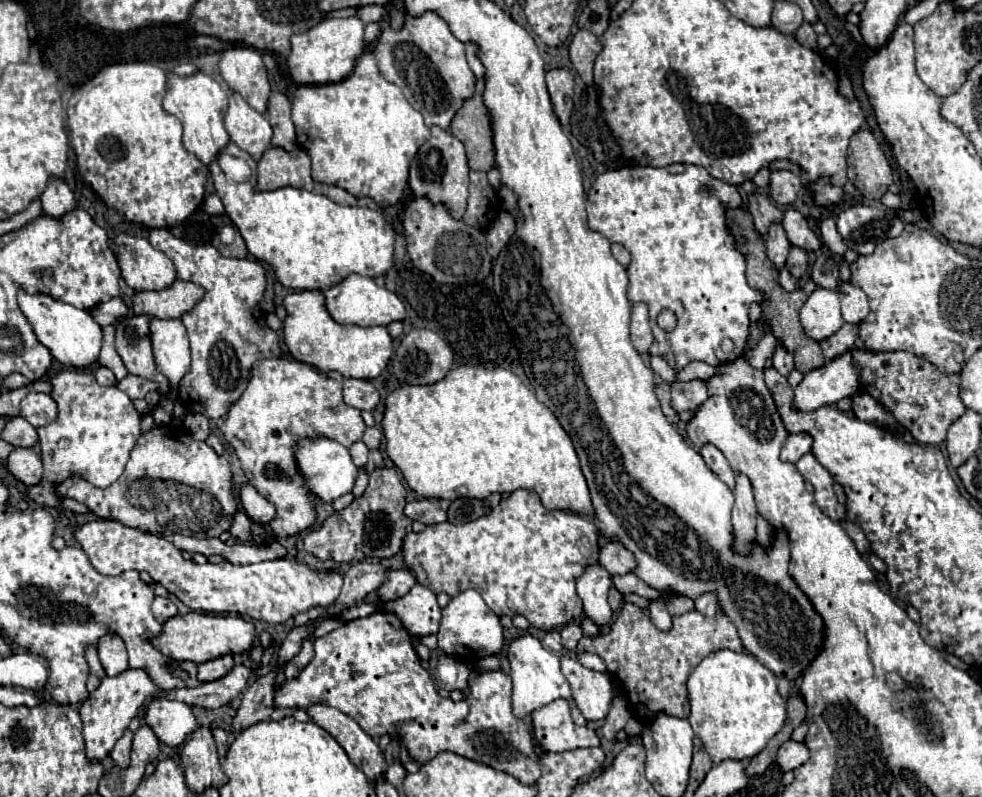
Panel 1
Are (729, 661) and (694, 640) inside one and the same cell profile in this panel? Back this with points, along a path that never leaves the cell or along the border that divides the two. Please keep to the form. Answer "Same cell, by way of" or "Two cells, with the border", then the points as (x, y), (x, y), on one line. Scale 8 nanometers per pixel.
Two cells, with the border (688, 718), (690, 716), (690, 700), (687, 692), (687, 682), (693, 670), (703, 661), (703, 658), (722, 649), (729, 649), (733, 652), (744, 651)

